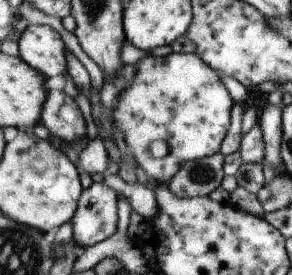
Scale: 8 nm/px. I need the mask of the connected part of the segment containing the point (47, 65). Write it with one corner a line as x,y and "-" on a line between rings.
29,24
18,39
18,48
19,56
44,77
69,73
66,43
49,25

